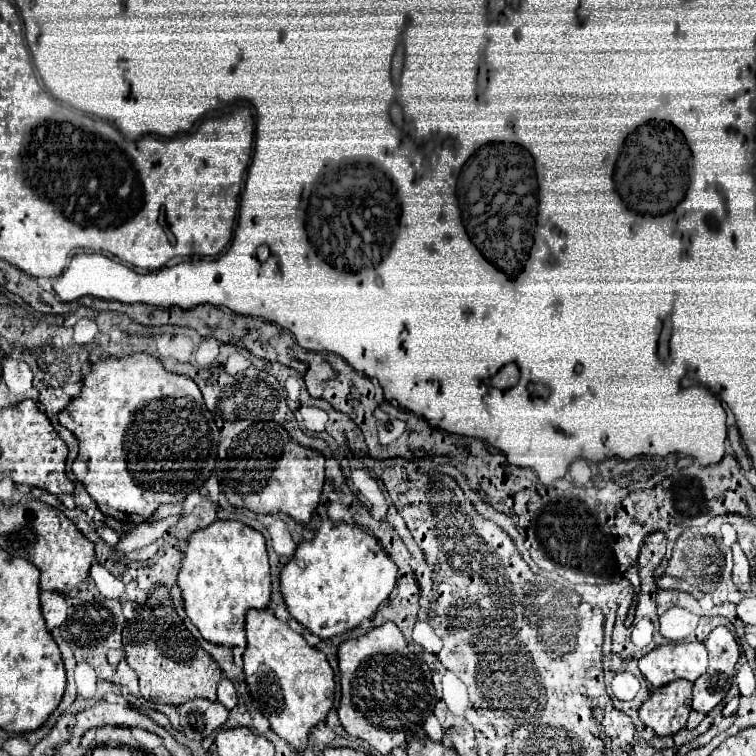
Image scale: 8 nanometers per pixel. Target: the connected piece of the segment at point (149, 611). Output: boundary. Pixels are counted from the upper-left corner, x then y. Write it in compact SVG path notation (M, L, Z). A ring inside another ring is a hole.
M157 583L149 593L147 603L141 607L139 617L123 627L123 647L127 653L127 663L139 677L143 699L169 705L181 705L183 701L195 697L205 697L211 701L217 699L221 669L215 659L199 645L199 641L185 629L181 617L175 611L167 585Z

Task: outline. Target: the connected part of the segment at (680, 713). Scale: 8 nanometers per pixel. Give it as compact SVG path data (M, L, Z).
M675 679L651 691L649 699L639 709L639 719L657 735L677 733L685 727L691 711L691 689L691 681Z

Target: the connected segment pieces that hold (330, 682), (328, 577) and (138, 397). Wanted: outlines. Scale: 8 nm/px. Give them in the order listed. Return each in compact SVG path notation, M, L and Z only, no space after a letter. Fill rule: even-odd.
M267 609L249 611L245 619L247 649L243 653L245 675L257 709L269 719L271 729L289 745L303 751L311 729L325 721L335 701L335 673L319 649L311 647L289 623L279 621Z
M323 521L313 541L303 541L281 571L281 593L289 613L321 639L373 619L397 585L397 565L383 551L379 541L355 523Z
M135 353L135 355L129 355L129 357L121 357L121 359L101 359L101 361L93 363L91 371L83 377L83 391L81 391L81 395L75 397L71 401L71 405L59 413L59 421L61 421L63 427L67 427L79 439L79 455L77 455L77 459L73 463L75 477L85 485L87 493L97 503L97 507L103 511L103 515L109 515L109 517L113 517L117 521L145 523L145 521L151 519L151 515L157 511L157 507L161 503L183 501L189 493L197 491L207 481L207 477L213 471L215 459L217 459L219 429L217 429L217 425L213 421L213 415L209 413L209 409L203 403L203 397L201 397L201 391L199 391L197 383L191 377L167 371L159 359L155 359L155 357L147 355L147 353Z

